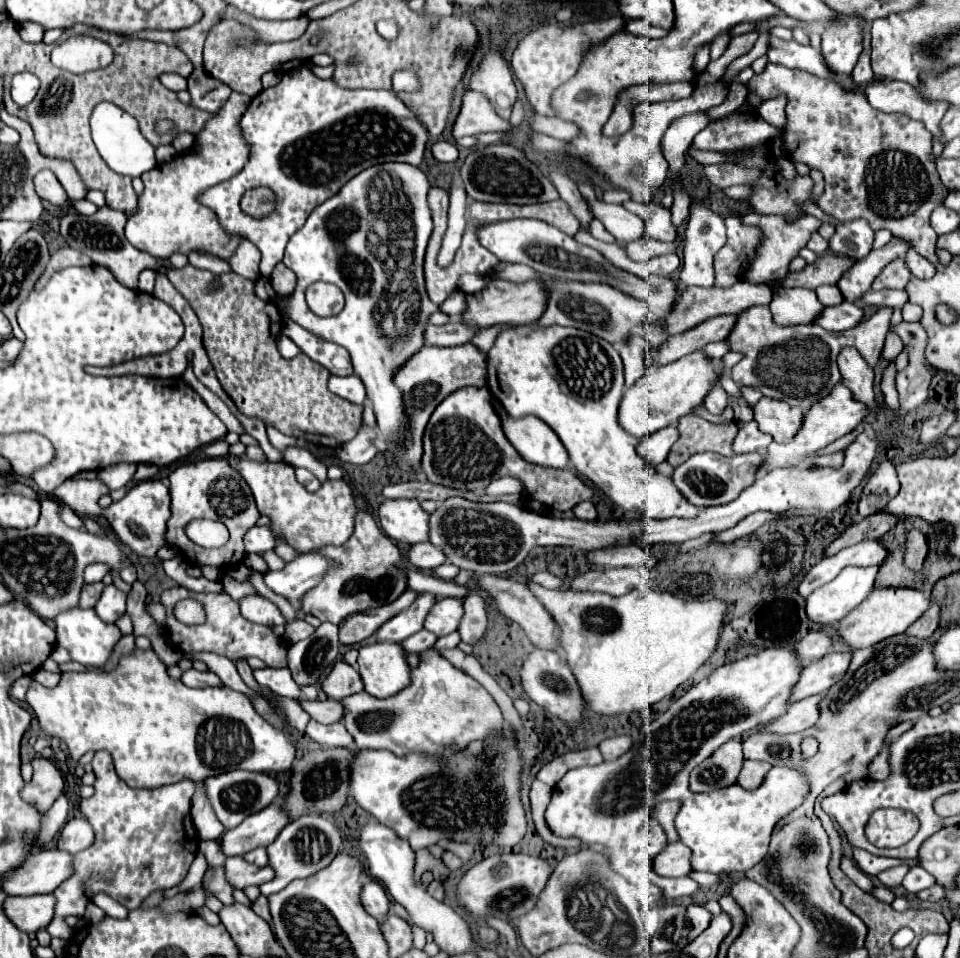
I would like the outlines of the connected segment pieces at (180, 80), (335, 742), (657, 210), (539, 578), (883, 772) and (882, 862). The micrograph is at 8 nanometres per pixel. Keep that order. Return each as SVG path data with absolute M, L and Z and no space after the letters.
M164 73L164 75L158 75L160 83L172 91L184 91L188 87L186 83L186 77L178 75L178 73Z
M310 719L308 727L306 727L306 735L322 745L330 745L330 747L350 747L356 749L350 733L346 731L346 727L342 723L332 723L332 725L322 725L314 719Z
M626 201L624 207L630 213L636 213L640 219L644 219L646 223L646 235L650 239L658 239L658 241L674 241L676 239L676 229L670 221L670 211L666 211L664 207L658 205L642 205L642 203L634 203L634 201Z
M540 571L540 573L536 573L532 579L534 579L536 583L540 583L542 587L562 587L562 585L564 585L564 581L562 581L560 577L556 577L556 575L548 573L548 571Z
M882 749L870 763L868 763L868 777L872 779L884 779L888 777L888 749Z
M854 849L854 861L856 861L856 865L866 873L866 875L870 875L870 877L876 877L878 873L882 873L882 871L886 871L886 869L890 869L890 867L896 867L896 865L902 865L902 863L906 863L906 865L910 865L910 867L914 867L916 865L916 861L912 859L912 861L900 861L900 859L888 859L888 857L876 857L876 855L870 855L868 851L860 851L860 849Z

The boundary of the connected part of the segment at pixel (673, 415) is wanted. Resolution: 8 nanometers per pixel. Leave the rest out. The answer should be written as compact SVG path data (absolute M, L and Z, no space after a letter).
M696 351L666 367L652 367L644 377L640 377L632 387L624 391L624 397L618 407L620 427L626 433L642 439L648 433L662 429L664 425L676 423L678 417L684 417L698 405L702 405L704 397L708 395L708 389L712 389L712 381L718 381L716 369L716 361L708 359L704 351Z

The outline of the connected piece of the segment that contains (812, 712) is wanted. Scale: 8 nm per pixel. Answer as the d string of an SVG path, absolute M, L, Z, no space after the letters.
M824 695L816 697L808 697L804 701L798 701L798 703L792 703L786 711L786 715L782 715L780 719L772 721L770 725L762 727L760 731L766 731L766 733L776 733L776 735L790 735L790 733L802 733L804 729L810 727L810 723L816 723L816 717L818 717L818 707L820 707L820 701L822 701Z

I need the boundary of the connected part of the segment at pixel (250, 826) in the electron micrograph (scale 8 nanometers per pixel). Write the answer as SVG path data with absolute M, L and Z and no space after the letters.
M268 805L268 809L248 817L236 829L228 829L220 839L220 849L226 857L242 857L256 847L268 847L288 821L280 805Z

